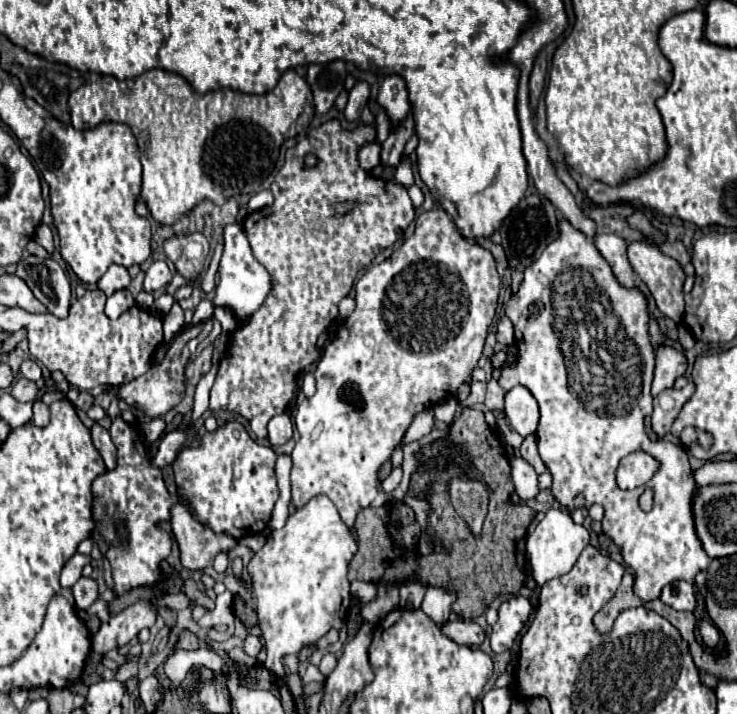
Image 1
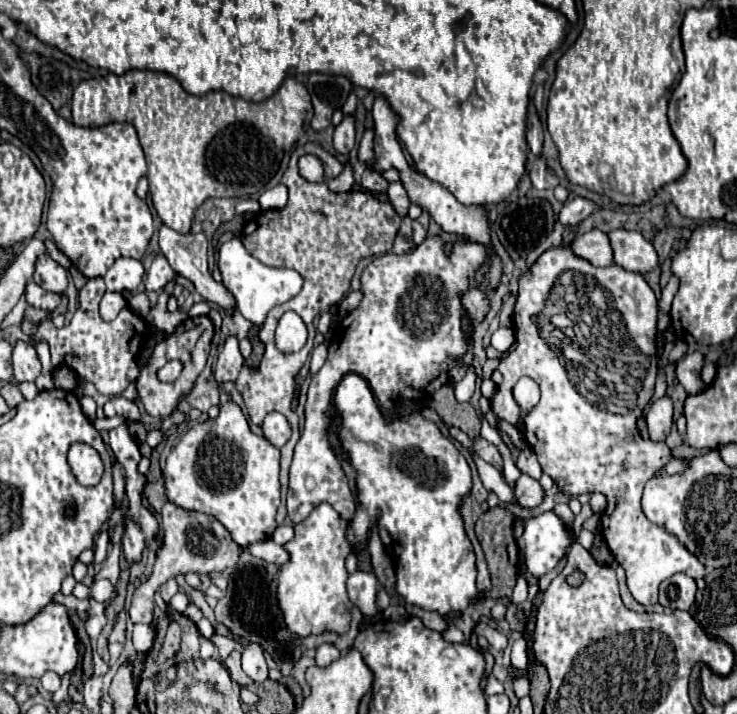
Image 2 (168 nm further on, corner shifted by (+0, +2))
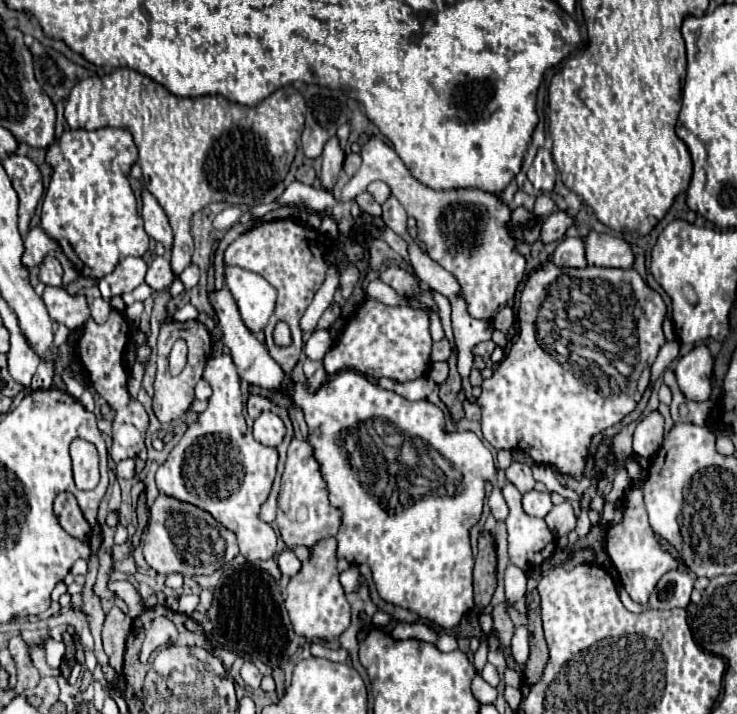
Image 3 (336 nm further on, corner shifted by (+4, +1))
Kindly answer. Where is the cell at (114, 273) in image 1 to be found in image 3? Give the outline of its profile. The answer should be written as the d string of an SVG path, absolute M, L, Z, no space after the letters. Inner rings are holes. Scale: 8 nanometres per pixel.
M125 258L121 260L115 270L99 280L99 290L105 300L109 300L115 294L125 294L135 290L139 284L143 284L147 272L147 264L143 258Z

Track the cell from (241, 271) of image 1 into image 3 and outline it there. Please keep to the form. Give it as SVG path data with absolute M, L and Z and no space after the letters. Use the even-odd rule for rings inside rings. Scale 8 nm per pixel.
M225 264L223 268L225 268L225 284L239 306L245 326L253 332L263 330L275 308L277 288L263 276L249 272L245 268L233 264Z

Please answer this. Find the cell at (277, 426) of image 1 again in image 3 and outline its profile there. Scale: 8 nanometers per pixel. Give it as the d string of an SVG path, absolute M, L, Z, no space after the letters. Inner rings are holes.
M263 412L253 424L253 436L265 446L279 446L285 436L285 424L277 414Z

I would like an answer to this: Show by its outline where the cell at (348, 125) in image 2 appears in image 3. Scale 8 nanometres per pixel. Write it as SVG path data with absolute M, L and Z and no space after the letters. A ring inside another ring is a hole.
M333 136L325 148L323 148L323 170L321 170L321 180L323 180L323 188L325 190L331 190L335 180L337 180L337 174L341 172L343 168L343 160L345 160L345 150L341 148L339 144L339 138Z

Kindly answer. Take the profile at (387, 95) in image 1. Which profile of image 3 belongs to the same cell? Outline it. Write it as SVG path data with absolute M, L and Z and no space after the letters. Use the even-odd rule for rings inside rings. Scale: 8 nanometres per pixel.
M371 136L361 148L361 158L363 164L343 188L341 200L355 198L373 180L383 180L391 188L393 196L405 206L407 214L417 220L417 238L425 244L427 254L439 266L455 274L473 318L491 320L501 304L513 302L517 284L525 272L525 258L513 252L515 240L507 232L511 210L505 202L501 202L495 194L487 194L477 188L433 190L423 186L407 170L397 152L377 136Z

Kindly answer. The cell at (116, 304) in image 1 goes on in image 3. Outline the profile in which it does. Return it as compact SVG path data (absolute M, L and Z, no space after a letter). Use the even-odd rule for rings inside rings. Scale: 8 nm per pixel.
M97 298L89 308L91 308L91 316L93 316L93 320L95 320L97 324L107 322L107 318L109 318L109 314L111 314L109 302L105 302L103 298Z

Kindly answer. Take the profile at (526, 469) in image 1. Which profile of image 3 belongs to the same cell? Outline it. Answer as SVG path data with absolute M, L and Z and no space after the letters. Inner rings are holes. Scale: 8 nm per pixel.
M529 490L529 492L523 494L523 510L525 510L529 516L543 518L551 508L553 508L553 504L551 504L551 496L549 496L547 492Z

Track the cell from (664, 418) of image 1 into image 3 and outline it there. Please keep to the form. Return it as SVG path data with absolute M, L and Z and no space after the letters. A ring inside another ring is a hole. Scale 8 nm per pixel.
M649 412L635 428L633 450L641 456L653 456L663 444L663 416Z

